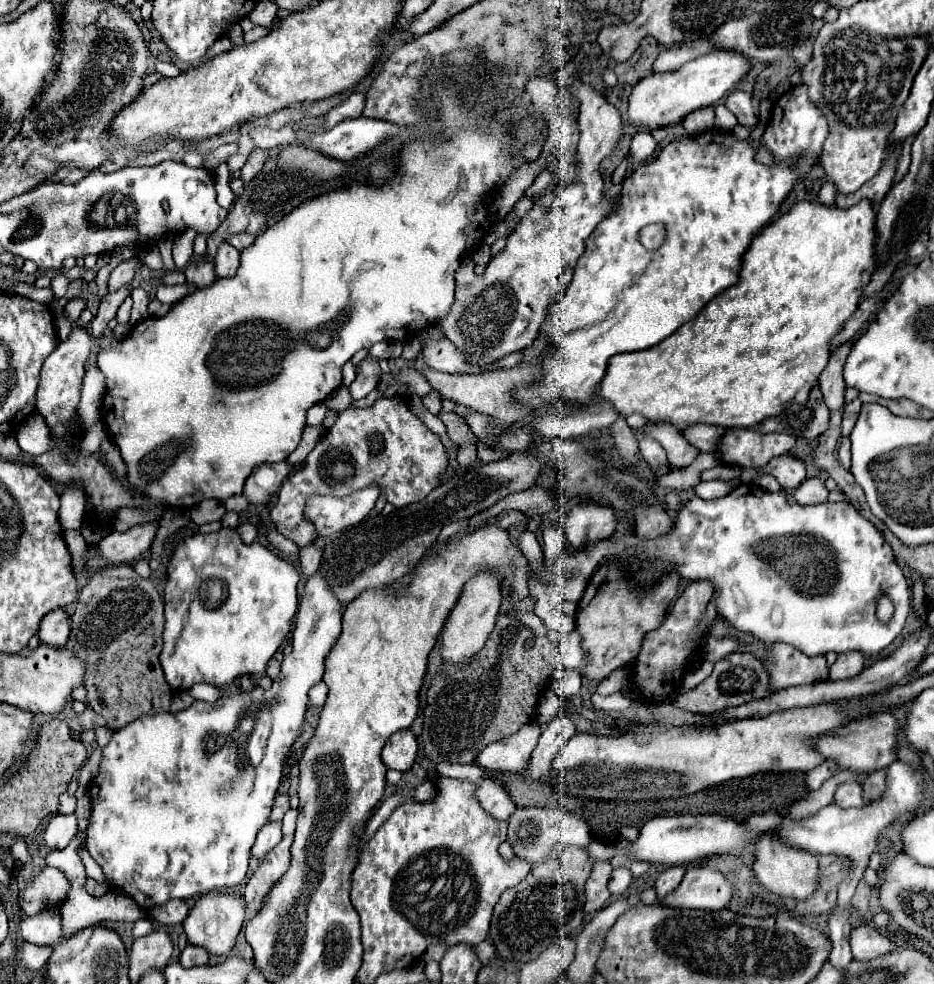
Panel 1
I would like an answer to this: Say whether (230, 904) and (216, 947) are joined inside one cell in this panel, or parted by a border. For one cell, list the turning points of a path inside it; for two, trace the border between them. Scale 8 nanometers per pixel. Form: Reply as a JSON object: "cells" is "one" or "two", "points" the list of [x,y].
{"cells":"one","points":[[229,925]]}

